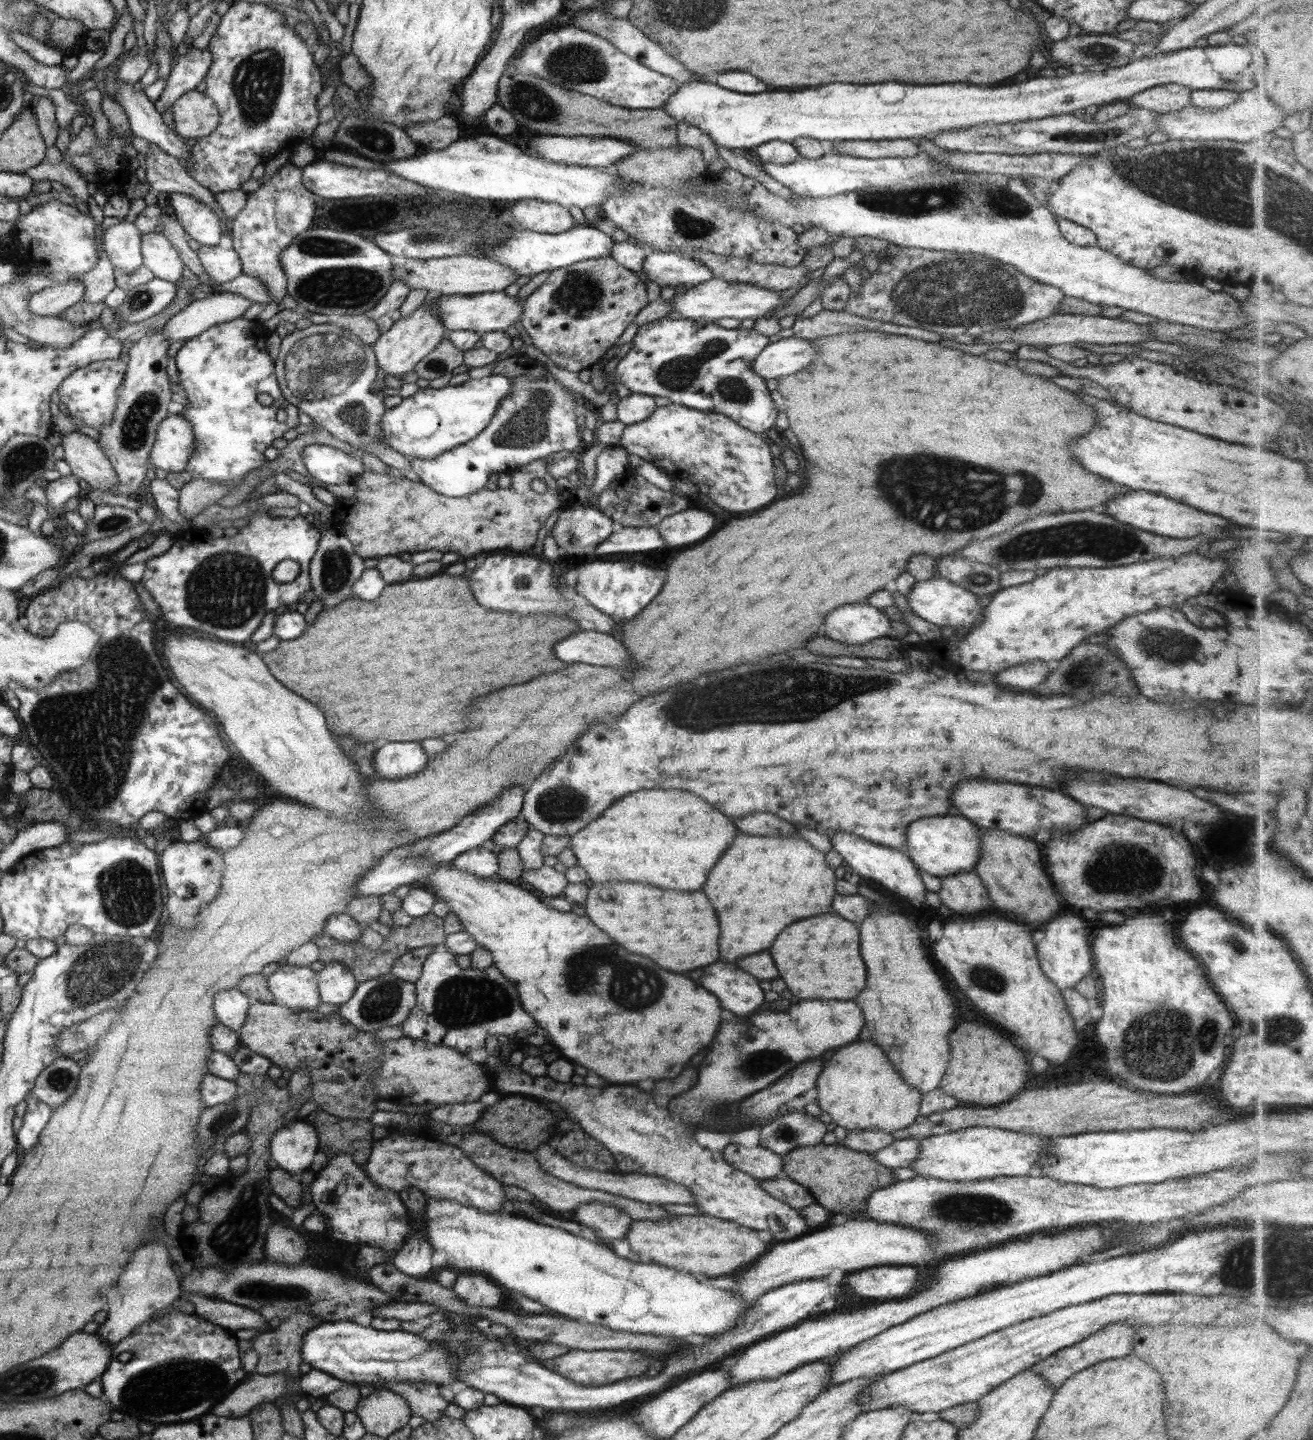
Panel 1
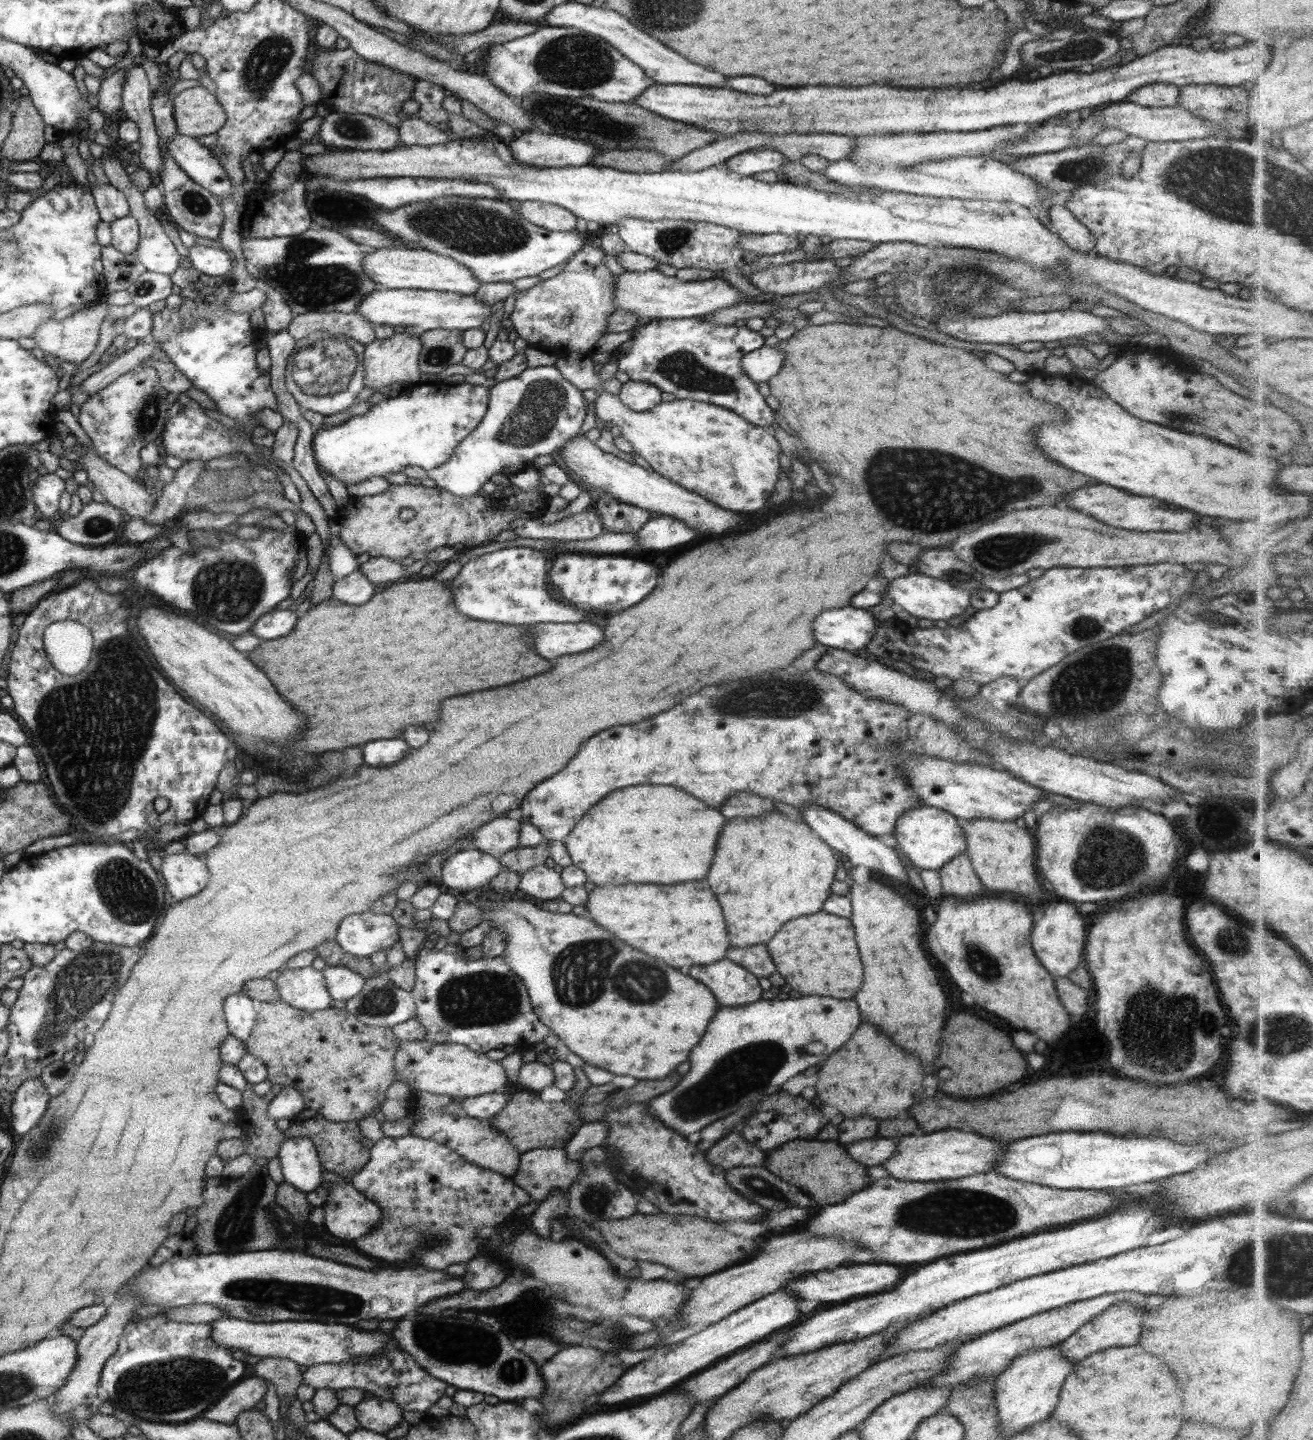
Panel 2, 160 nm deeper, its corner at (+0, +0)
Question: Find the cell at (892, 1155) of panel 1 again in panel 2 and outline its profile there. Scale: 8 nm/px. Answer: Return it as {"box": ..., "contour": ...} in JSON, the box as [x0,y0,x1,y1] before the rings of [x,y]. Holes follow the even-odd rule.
{"box":[844,1136,897,1166],"contour":[[[876,1136],[844,1145],[852,1160],[866,1166],[878,1166],[894,1154],[897,1138]]]}

